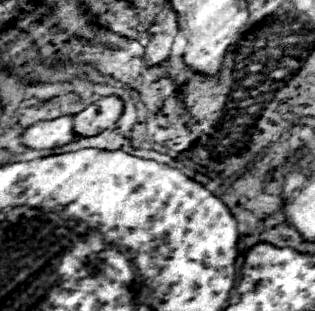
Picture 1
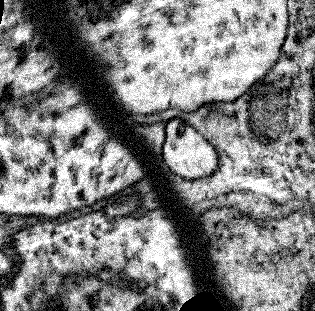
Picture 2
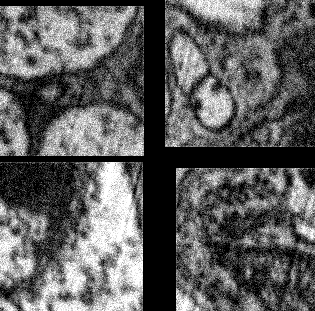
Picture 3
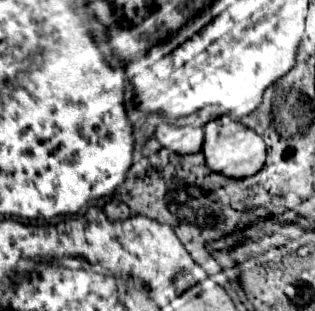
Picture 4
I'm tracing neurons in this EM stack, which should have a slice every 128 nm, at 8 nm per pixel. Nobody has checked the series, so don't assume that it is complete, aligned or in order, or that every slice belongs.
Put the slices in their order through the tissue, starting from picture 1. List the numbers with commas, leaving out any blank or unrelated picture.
1, 3, 2, 4

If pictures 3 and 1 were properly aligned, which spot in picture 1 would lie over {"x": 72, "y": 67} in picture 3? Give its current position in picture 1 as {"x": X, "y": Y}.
{"x": 222, "y": 225}

